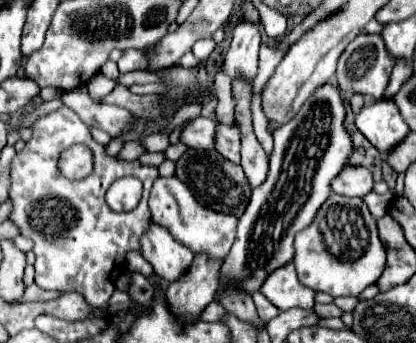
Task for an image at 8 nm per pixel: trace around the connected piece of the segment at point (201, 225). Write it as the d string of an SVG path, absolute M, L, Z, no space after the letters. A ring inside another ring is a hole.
M176 175L158 177L154 181L152 191L150 191L150 211L152 211L152 221L168 227L174 239L180 239L180 243L188 245L194 253L206 253L214 259L224 259L234 243L238 217L202 207L194 199L190 189L180 179L176 179Z

